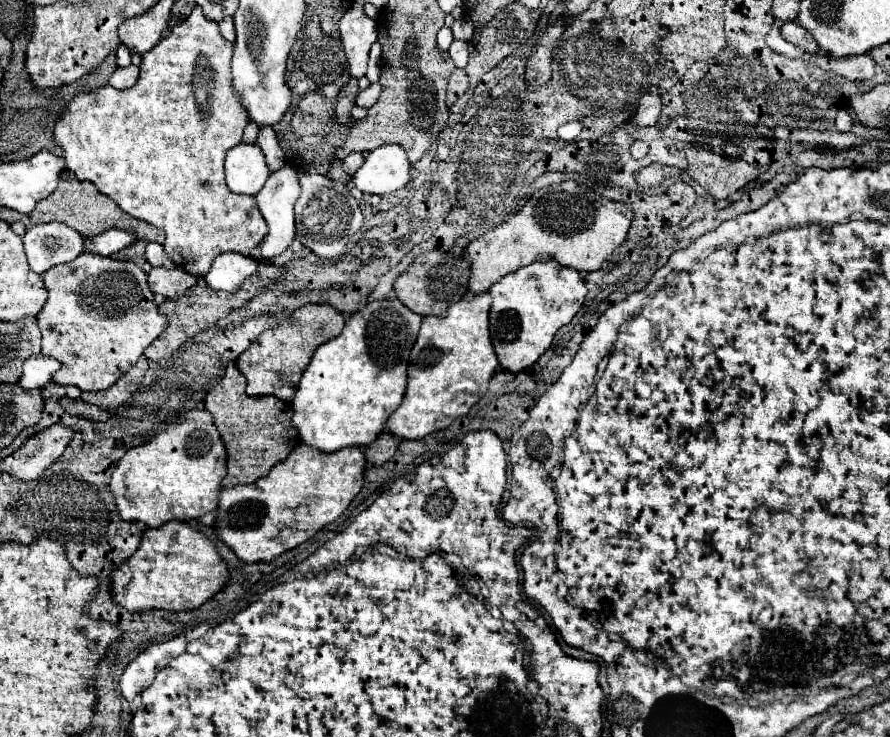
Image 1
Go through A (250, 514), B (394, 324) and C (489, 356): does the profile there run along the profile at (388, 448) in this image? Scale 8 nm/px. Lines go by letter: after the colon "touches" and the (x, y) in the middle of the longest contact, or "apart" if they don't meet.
A: touches (365, 457)
B: touches (375, 439)
C: touches (394, 434)

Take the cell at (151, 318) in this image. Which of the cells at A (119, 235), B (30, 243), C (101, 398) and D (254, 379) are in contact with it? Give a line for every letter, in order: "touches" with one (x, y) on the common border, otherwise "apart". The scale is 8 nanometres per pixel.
A: touches (97, 253)
B: touches (61, 264)
C: touches (98, 390)
D: apart

